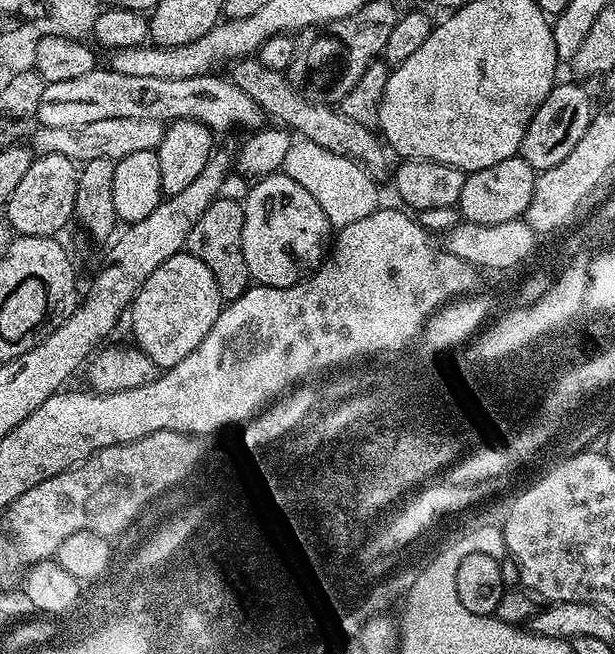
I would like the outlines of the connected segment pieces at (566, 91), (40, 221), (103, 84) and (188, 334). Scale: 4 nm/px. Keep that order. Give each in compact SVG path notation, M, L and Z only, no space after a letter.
M557 83L538 106L534 118L530 118L530 122L526 126L526 134L520 143L518 155L529 166L535 168L537 173L558 166L570 154L574 146L577 146L582 136L586 134L593 115L594 107L592 108L592 100L588 97L586 89L579 88L576 84Z
M46 154L45 156L37 155L32 161L30 170L26 170L26 175L22 178L22 183L17 186L14 190L14 194L10 194L8 203L6 205L6 219L13 229L21 236L55 236L59 237L61 235L60 231L67 226L68 223L73 223L74 217L76 215L76 195L78 194L78 178L80 173L78 171L77 165L70 158L66 158L62 154Z
M97 66L90 74L70 82L45 83L37 121L45 128L77 128L102 118L154 118L198 120L213 133L228 132L231 128L259 130L265 127L266 113L224 74L209 74L194 78L134 78L118 74L107 66Z
M188 251L166 258L132 299L130 317L135 343L156 363L157 369L173 368L186 354L190 354L210 334L214 322L220 316L222 297L214 274L198 258Z

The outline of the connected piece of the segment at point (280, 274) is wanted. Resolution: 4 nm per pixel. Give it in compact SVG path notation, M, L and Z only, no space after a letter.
M273 174L270 176L259 177L256 184L248 192L248 197L243 197L244 206L244 226L242 228L243 254L246 258L248 275L257 284L266 286L278 286L285 288L291 284L296 284L312 275L326 259L326 253L330 248L330 225L322 206L294 178L286 174Z

